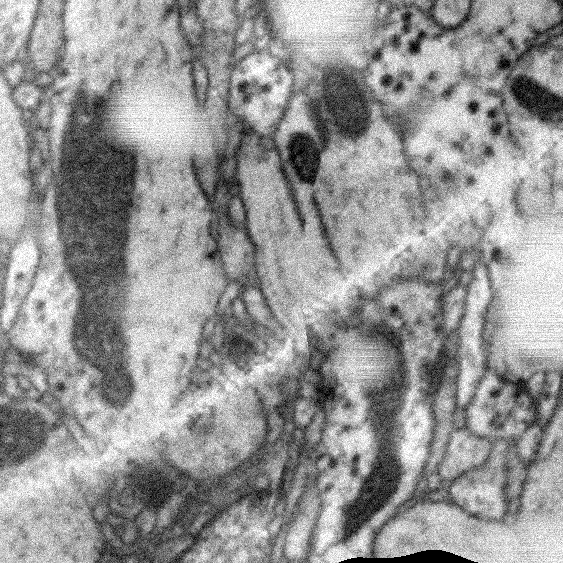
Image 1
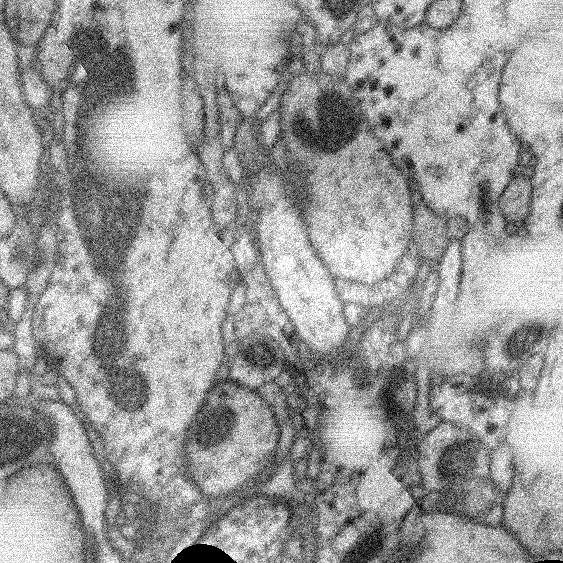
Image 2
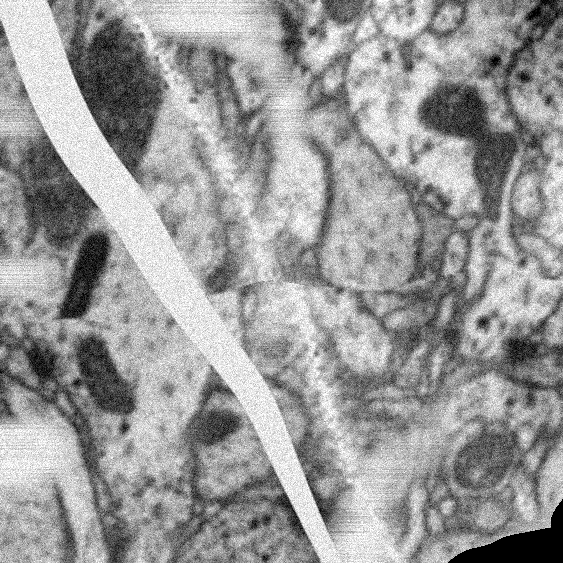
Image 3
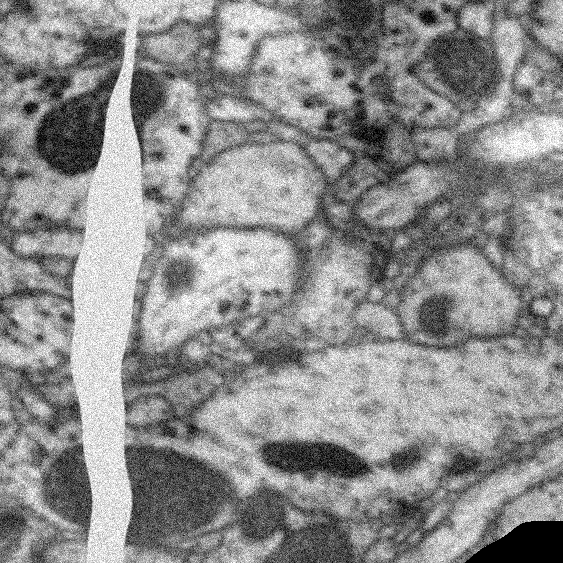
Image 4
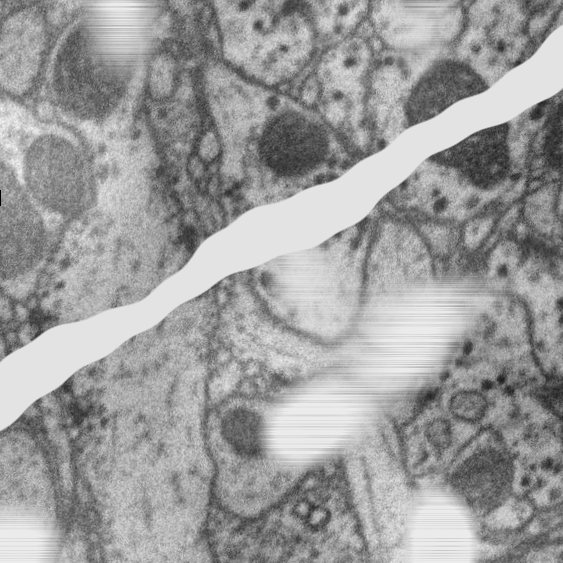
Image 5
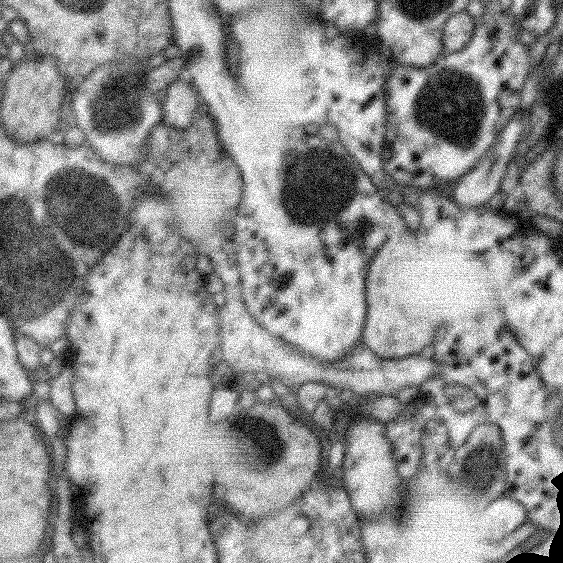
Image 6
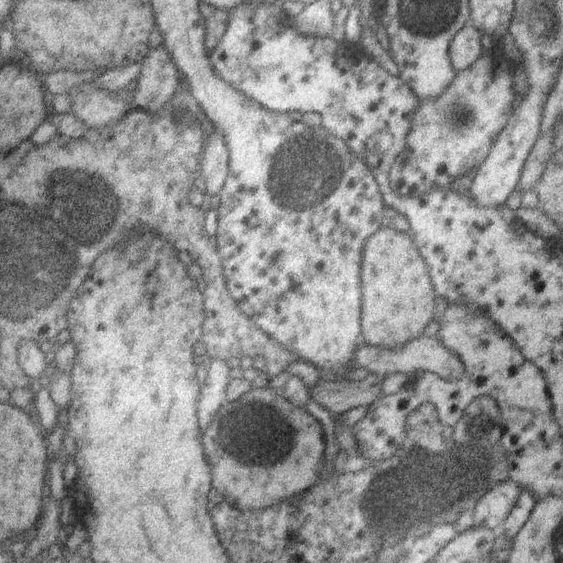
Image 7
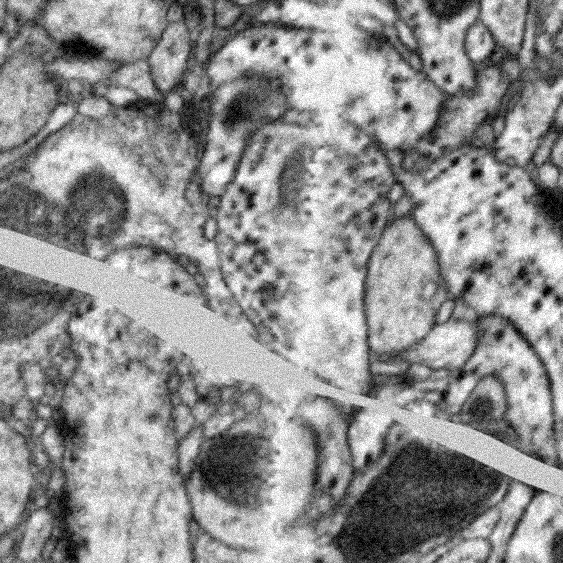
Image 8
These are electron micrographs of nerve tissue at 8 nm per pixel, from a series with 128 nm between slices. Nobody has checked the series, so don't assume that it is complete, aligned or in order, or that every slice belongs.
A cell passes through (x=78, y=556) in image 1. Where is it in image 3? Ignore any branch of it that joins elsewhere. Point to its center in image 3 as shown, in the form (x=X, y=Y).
(x=20, y=543)

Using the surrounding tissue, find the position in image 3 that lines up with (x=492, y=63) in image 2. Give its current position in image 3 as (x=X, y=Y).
(x=493, y=67)

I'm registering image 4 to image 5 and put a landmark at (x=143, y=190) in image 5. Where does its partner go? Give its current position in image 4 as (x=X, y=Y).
(x=252, y=419)

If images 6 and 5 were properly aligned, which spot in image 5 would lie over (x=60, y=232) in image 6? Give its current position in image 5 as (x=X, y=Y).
(x=42, y=204)

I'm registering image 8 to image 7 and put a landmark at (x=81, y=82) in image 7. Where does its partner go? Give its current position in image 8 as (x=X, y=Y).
(x=95, y=62)

